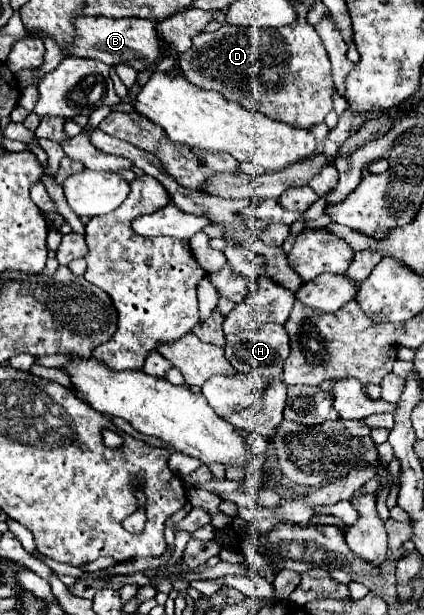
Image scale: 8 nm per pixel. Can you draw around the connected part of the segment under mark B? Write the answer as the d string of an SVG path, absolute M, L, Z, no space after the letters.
M76 17L76 43L72 53L76 57L88 57L104 61L106 65L130 65L136 71L148 69L160 57L160 37L156 37L156 25L148 19L108 19L108 17Z

